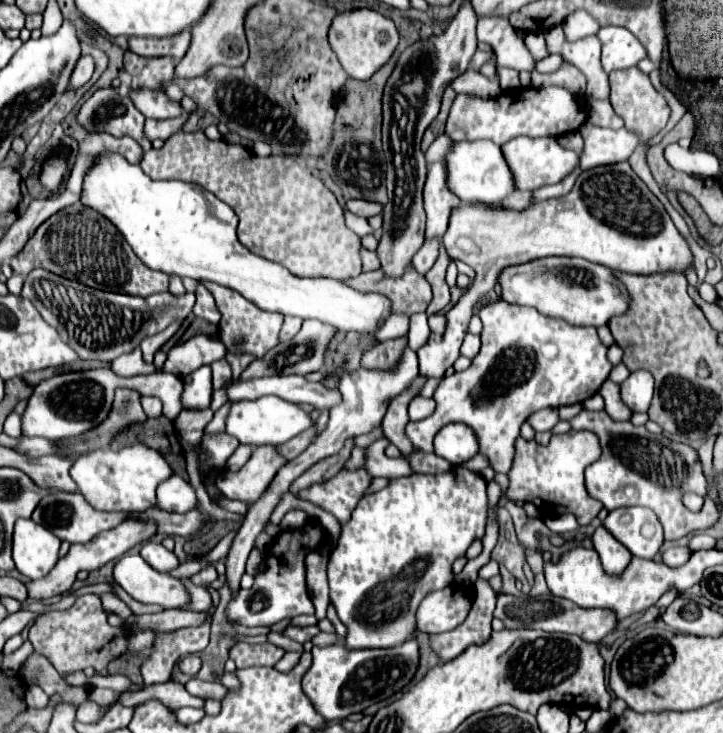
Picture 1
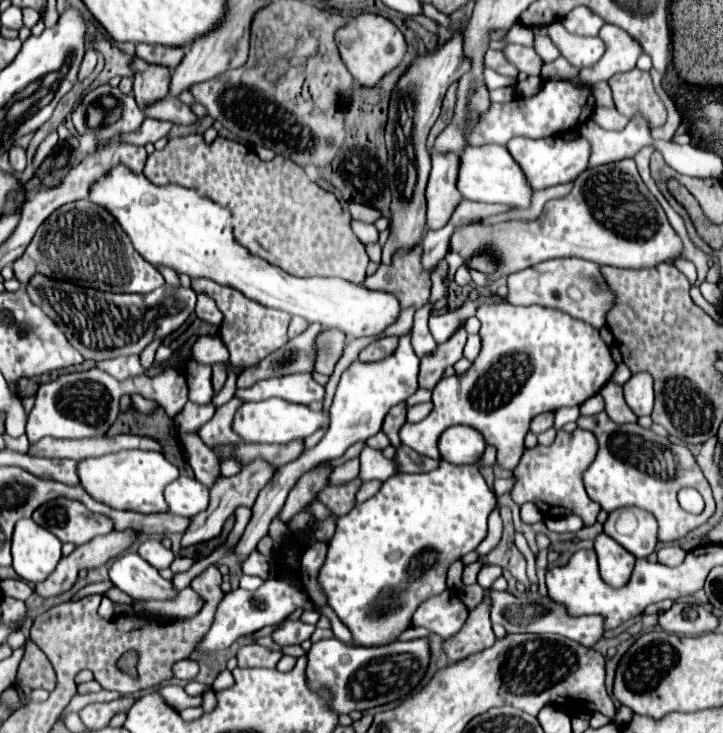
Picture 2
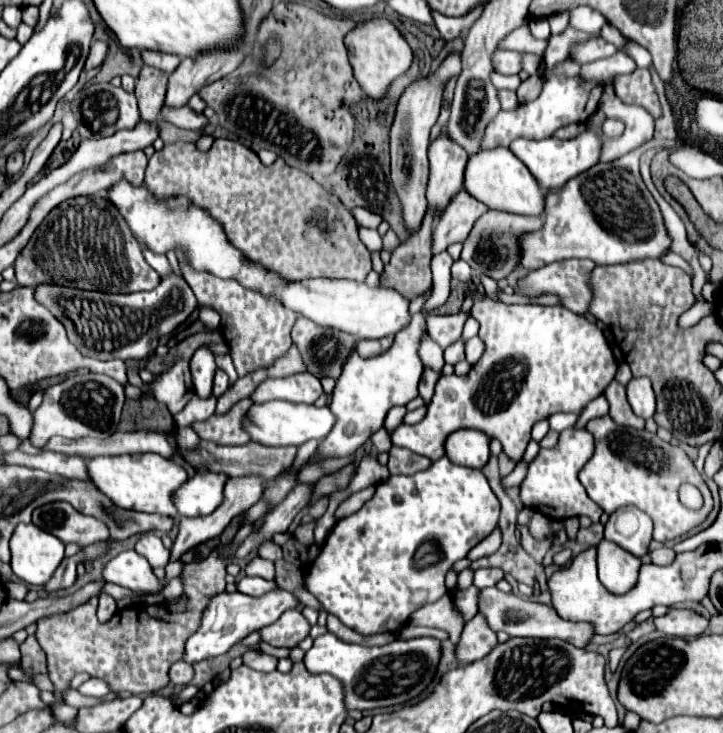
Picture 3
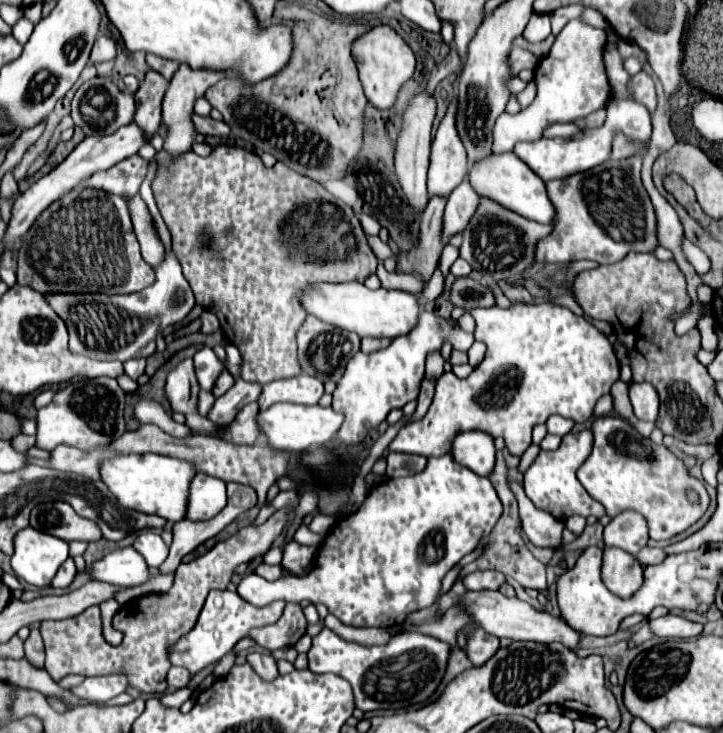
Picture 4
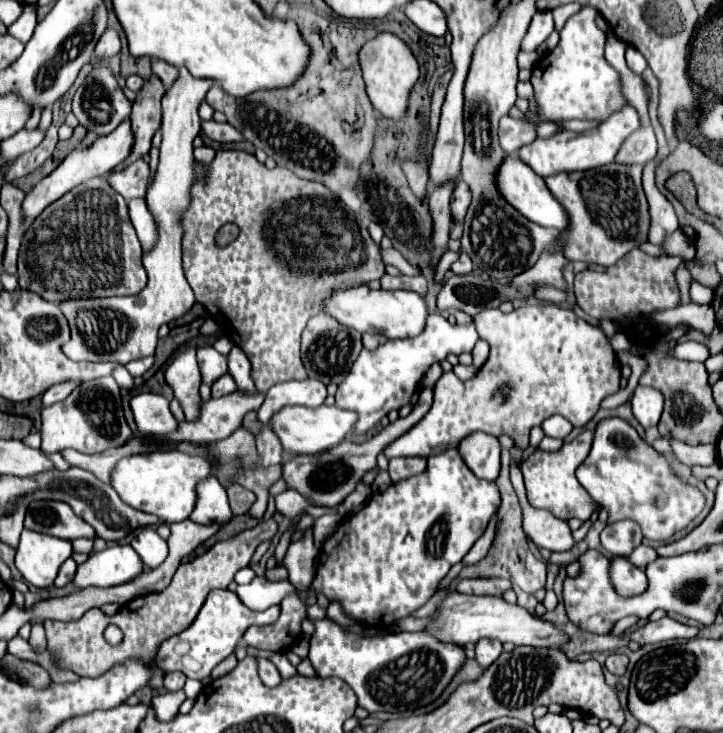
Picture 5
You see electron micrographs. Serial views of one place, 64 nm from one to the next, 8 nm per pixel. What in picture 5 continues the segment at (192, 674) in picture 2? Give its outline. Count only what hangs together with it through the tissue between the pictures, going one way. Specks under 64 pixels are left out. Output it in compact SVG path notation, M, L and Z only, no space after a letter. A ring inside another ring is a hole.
M168 672L164 676L164 688L170 690L170 692L180 690L184 686L184 682L186 682L186 676L182 672Z

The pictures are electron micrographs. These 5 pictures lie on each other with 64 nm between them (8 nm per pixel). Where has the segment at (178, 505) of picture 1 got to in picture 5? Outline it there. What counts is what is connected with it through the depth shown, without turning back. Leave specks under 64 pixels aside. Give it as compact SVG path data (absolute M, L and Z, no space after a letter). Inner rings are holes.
M216 476L200 480L200 484L196 484L196 494L198 494L196 508L190 514L192 522L210 524L210 522L228 522L232 518L226 488L218 482Z

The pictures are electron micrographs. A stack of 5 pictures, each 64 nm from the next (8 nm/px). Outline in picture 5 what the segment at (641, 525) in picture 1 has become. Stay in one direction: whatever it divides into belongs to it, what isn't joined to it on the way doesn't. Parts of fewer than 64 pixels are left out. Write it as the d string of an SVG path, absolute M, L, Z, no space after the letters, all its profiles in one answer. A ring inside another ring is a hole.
M618 520L602 530L602 546L608 554L630 556L642 544L642 538L640 526L634 520Z

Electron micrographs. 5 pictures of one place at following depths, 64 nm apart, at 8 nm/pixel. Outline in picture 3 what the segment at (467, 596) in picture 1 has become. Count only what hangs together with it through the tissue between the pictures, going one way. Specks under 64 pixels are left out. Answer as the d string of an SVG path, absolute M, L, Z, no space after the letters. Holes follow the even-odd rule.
M444 594L440 600L422 606L410 616L410 622L416 626L432 626L448 632L448 638L452 644L460 640L460 632L464 628L464 618L454 606L454 598L450 594Z

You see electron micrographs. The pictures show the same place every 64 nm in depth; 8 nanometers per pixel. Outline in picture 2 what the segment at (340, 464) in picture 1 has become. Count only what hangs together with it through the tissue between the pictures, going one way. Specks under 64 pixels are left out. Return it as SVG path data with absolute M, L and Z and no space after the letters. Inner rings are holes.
M322 462L318 464L316 468L312 468L310 472L306 472L296 484L294 488L290 490L288 494L288 500L280 512L280 518L284 522L288 522L294 514L298 514L300 510L306 508L306 504L310 500L316 498L316 494L328 486L328 480L330 480L330 474L332 474L332 466L328 462Z

